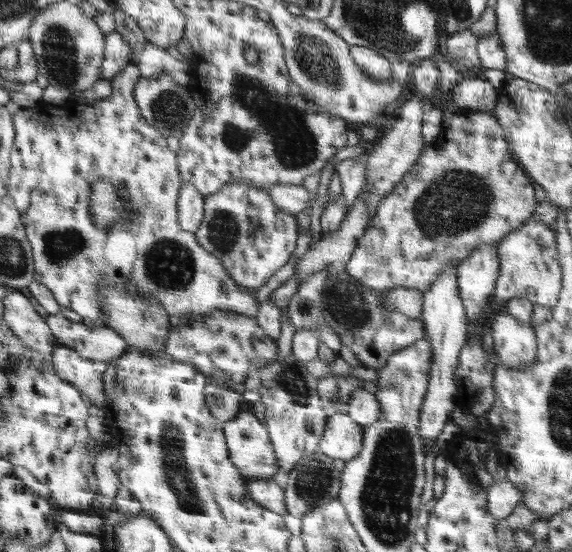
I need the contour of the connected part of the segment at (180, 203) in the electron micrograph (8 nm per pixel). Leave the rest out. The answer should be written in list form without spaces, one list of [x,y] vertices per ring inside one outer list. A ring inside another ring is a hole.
[[[181,184],[177,201],[178,225],[195,233],[203,218],[205,197],[192,184]]]

